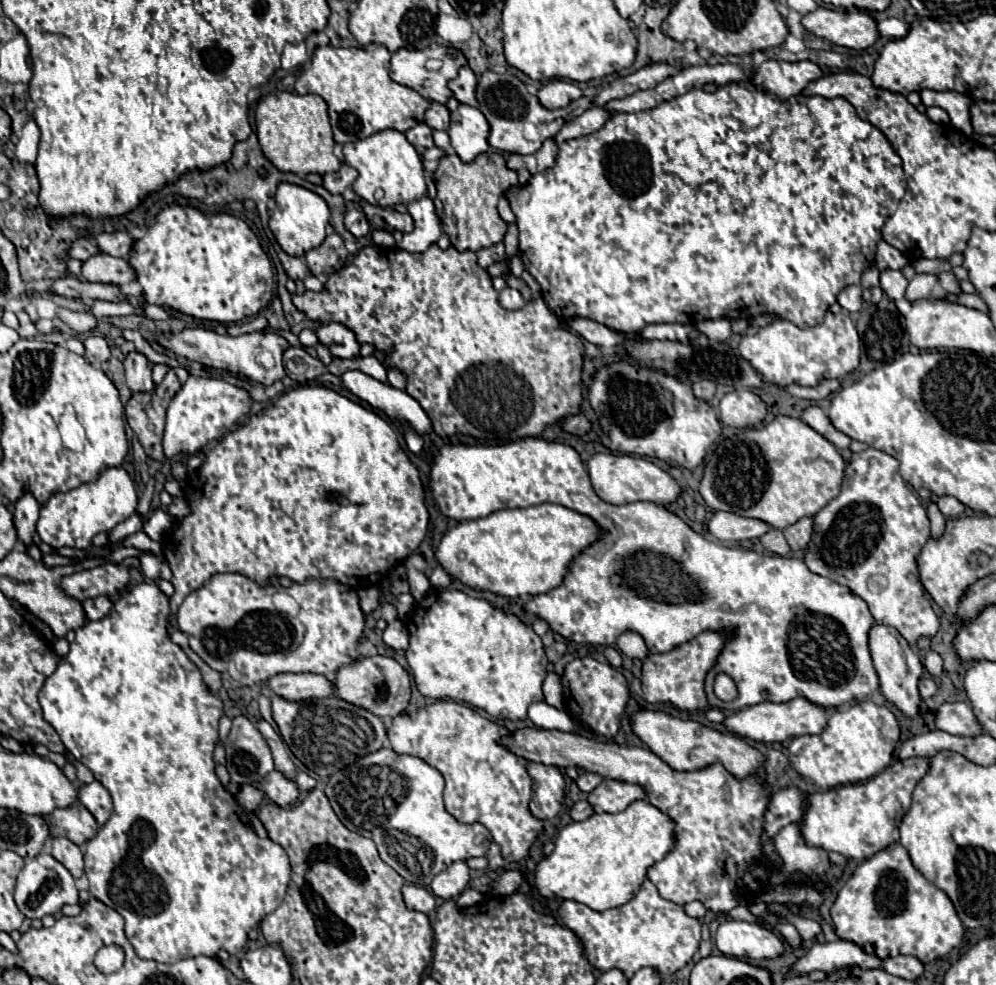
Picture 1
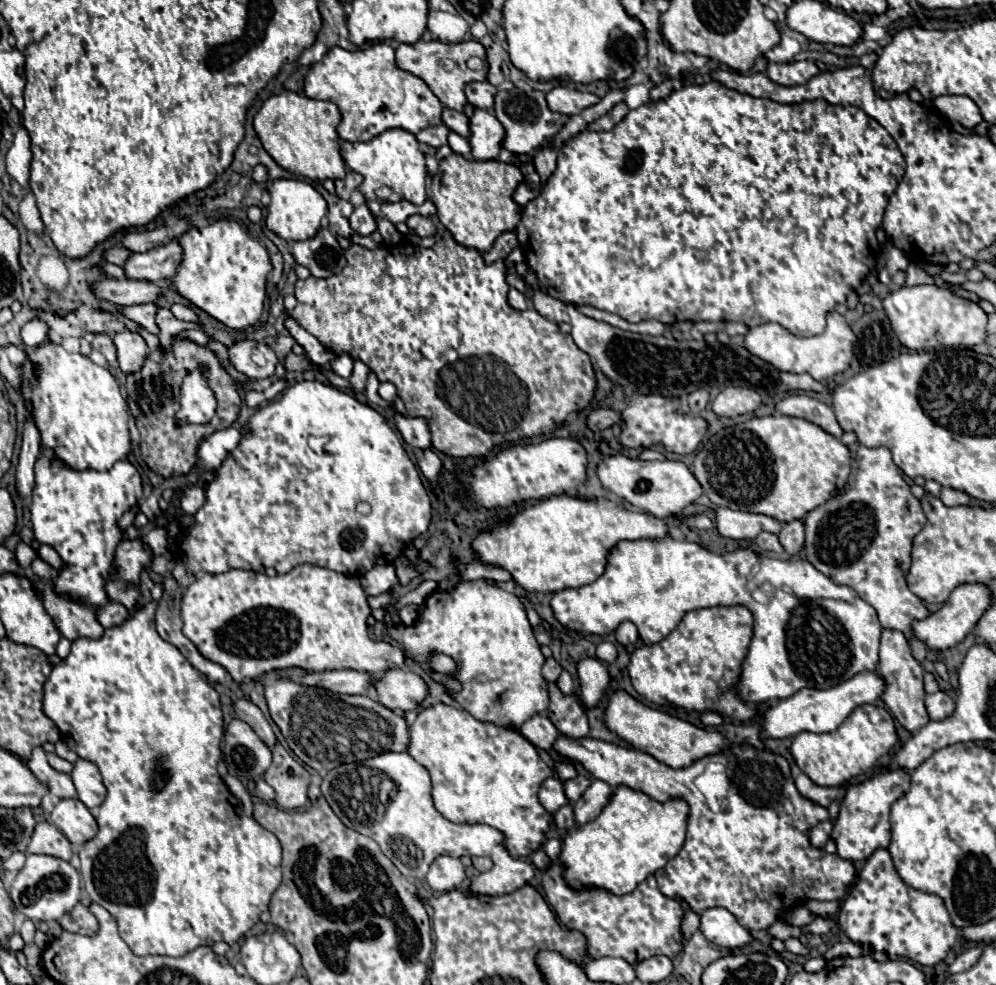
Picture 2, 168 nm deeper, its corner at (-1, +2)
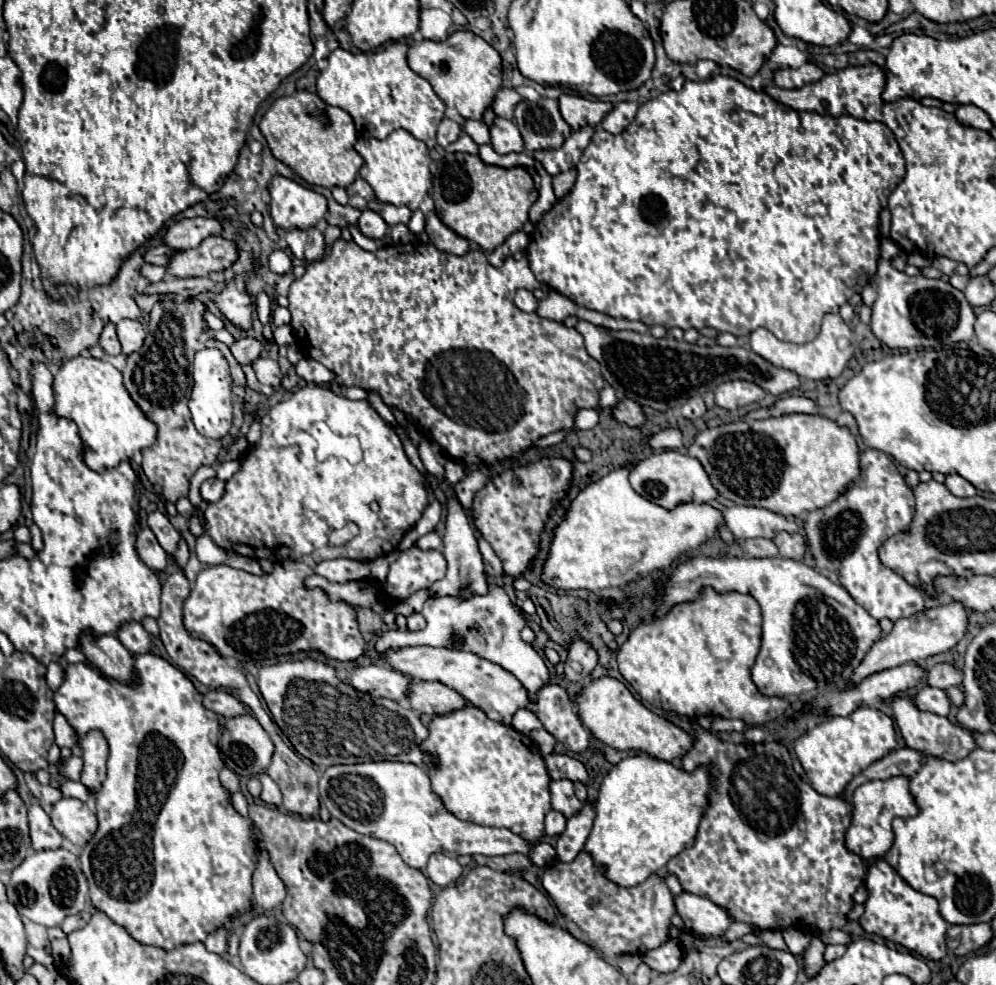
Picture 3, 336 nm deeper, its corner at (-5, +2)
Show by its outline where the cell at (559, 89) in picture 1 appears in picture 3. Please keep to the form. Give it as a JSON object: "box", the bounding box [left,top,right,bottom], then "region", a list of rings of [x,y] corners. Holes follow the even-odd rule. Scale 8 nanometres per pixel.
{"box":[558,94,612,128],"region":[[[562,94],[558,98],[560,102],[560,114],[562,118],[574,128],[582,128],[586,124],[600,124],[600,120],[612,110],[610,102],[602,102],[602,100],[588,100],[582,96],[574,96],[574,94]]]}

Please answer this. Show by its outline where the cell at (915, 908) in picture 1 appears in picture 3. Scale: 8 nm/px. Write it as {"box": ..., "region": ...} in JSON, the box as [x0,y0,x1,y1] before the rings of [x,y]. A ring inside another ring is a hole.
{"box":[860,858,948,960],"region":[[[880,858],[876,864],[870,866],[866,876],[866,890],[868,890],[868,900],[864,902],[864,914],[860,918],[860,926],[868,934],[876,934],[890,942],[902,944],[904,948],[920,954],[926,960],[942,960],[948,954],[946,946],[948,922],[940,916],[936,898],[910,888],[884,858]]]}

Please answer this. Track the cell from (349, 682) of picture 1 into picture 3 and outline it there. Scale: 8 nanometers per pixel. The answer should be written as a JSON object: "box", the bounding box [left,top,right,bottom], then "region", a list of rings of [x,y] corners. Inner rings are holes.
{"box":[406,680,466,714],"region":[[[412,680],[406,696],[410,700],[410,708],[418,714],[446,714],[466,704],[466,700],[456,690],[444,686],[442,682]]]}

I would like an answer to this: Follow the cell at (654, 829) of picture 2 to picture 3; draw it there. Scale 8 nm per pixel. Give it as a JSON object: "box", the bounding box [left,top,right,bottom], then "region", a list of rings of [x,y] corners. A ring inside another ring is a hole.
{"box":[584,754,710,886],"region":[[[646,754],[624,758],[608,772],[600,786],[600,796],[596,800],[596,820],[586,840],[584,852],[590,854],[594,864],[604,872],[604,876],[616,882],[618,886],[638,886],[650,874],[664,868],[670,858],[694,844],[700,816],[708,804],[708,790],[710,768],[706,766],[700,766],[694,772],[684,772],[676,768],[672,762],[662,762]]]}

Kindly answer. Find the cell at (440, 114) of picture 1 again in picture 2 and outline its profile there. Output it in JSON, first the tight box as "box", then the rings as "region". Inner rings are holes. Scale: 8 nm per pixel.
{"box":[442,108,470,136],"region":[[[444,108],[442,112],[442,122],[456,134],[460,136],[470,136],[470,120],[466,114],[462,112],[456,112],[456,110],[450,110],[450,108]]]}

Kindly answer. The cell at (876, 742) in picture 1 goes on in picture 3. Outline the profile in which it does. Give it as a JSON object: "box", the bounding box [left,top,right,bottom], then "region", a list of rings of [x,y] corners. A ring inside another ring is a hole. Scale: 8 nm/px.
{"box":[796,708,896,796],"region":[[[858,708],[846,718],[826,718],[802,734],[796,744],[796,756],[806,770],[810,786],[824,796],[840,796],[846,784],[866,770],[872,762],[884,758],[896,748],[896,730],[890,716],[876,708]]]}

